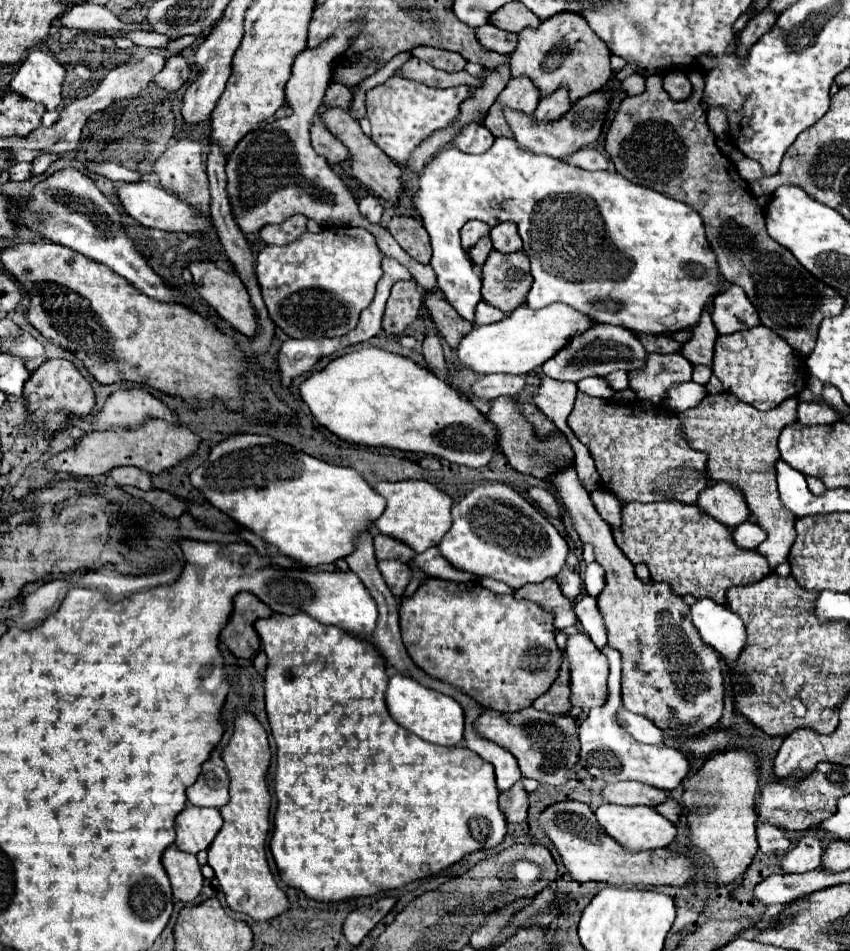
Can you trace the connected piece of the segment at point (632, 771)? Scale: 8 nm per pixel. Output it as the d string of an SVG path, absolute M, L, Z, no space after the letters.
M604 647L602 653L610 661L610 679L608 679L608 701L602 707L594 707L590 715L582 721L578 735L582 743L580 759L590 775L604 779L606 783L616 781L640 781L646 785L654 785L658 789L672 791L682 783L682 779L690 771L690 761L682 749L666 747L666 745L644 745L638 743L634 737L630 737L624 729L620 729L620 723L616 721L616 713L622 709L622 697L620 697L620 677L622 677L622 661L620 653L612 647Z

